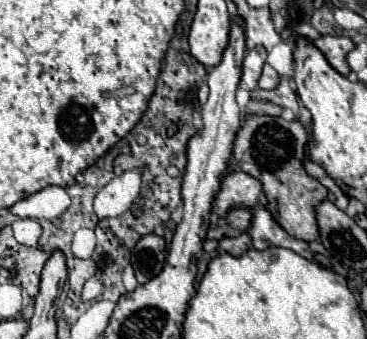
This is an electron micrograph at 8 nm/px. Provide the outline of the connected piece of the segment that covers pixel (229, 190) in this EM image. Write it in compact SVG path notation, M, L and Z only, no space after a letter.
M234 171L224 177L220 187L220 195L216 195L216 203L212 211L218 217L226 217L230 209L236 207L254 207L262 193L262 183L244 171Z

